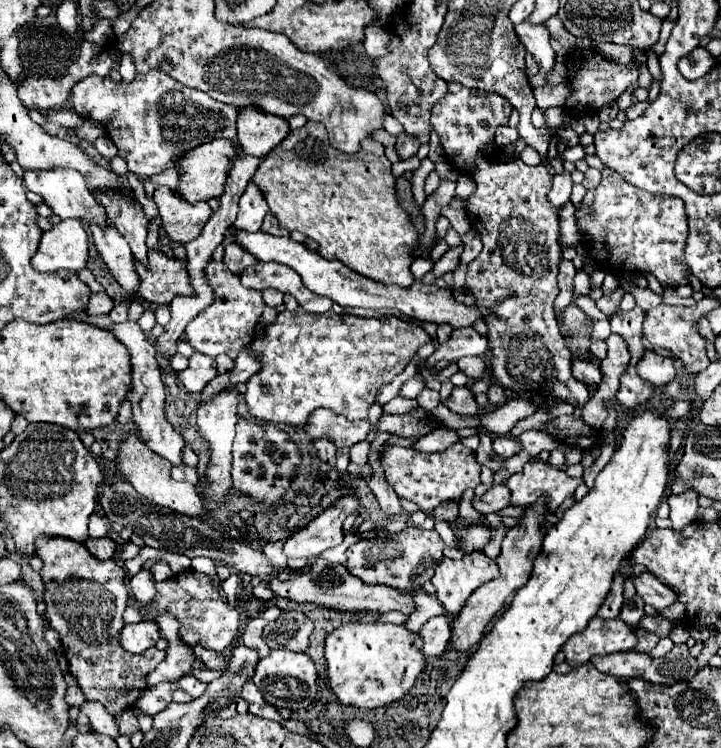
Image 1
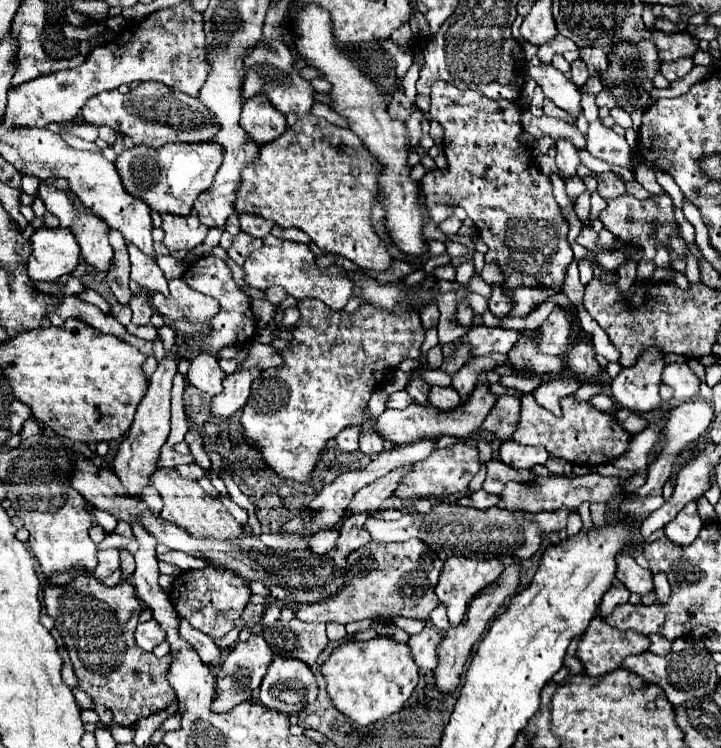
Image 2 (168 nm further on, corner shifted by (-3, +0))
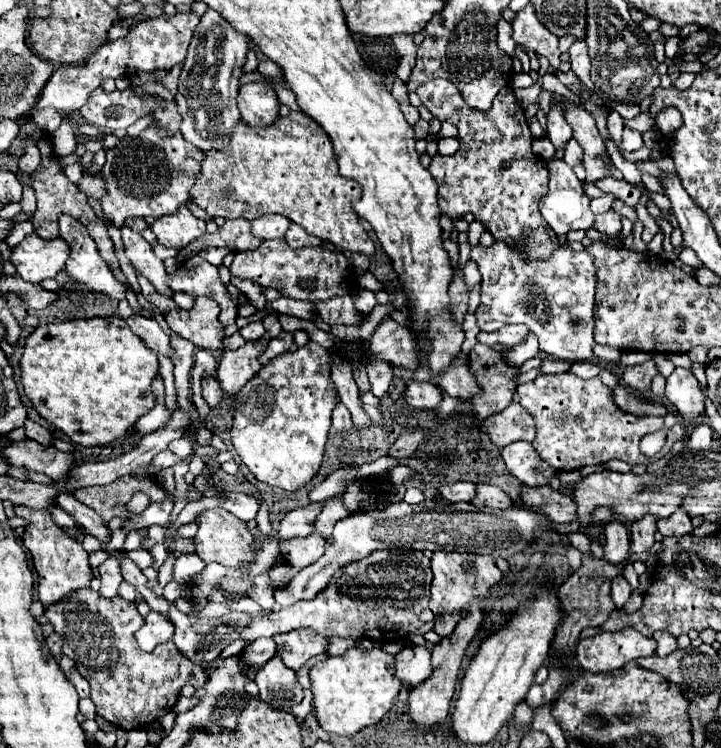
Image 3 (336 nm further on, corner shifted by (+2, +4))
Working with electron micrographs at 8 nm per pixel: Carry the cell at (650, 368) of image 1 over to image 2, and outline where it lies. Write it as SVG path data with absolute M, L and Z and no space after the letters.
M687 362L681 364L669 364L663 370L663 382L673 388L673 398L679 402L691 400L699 396L699 384L701 380L693 374Z

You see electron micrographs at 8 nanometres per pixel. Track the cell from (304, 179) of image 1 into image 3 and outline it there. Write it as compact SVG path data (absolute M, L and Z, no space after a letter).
M292 112L286 118L278 118L272 126L264 128L250 128L244 122L234 126L230 136L230 146L226 152L210 150L206 152L206 160L202 162L202 174L198 182L192 186L190 196L200 208L206 210L210 216L224 216L224 218L246 218L254 220L264 214L282 214L302 226L312 236L322 240L330 240L342 250L358 252L368 258L374 256L374 242L366 234L366 230L358 224L356 212L352 210L352 200L358 200L362 194L362 186L352 178L344 178L338 172L336 154L332 148L332 140L324 134L322 126L306 116L304 112Z

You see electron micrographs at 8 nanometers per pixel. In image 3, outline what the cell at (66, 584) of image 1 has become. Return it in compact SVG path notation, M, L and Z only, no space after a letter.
M90 590L84 598L86 598L86 602L80 602L76 598L76 594L70 594L64 600L46 606L44 614L52 622L56 634L60 634L64 640L62 654L68 656L70 660L74 660L76 670L90 682L90 688L92 688L90 698L96 704L98 716L102 716L104 720L112 722L114 726L118 726L122 730L148 728L150 724L158 722L166 712L172 710L182 686L190 684L194 688L202 688L206 684L206 674L202 672L202 668L198 664L194 664L190 658L186 658L184 654L176 652L174 642L164 642L164 644L156 646L152 652L144 652L138 648L138 644L134 640L134 632L144 622L136 608L138 602L130 602L120 596L104 598Z

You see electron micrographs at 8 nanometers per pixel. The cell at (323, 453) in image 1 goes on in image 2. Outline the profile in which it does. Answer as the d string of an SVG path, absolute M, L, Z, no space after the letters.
M349 426L347 430L343 430L343 432L335 438L339 450L345 450L345 452L359 450L359 434L361 434L361 428L359 428L359 426Z

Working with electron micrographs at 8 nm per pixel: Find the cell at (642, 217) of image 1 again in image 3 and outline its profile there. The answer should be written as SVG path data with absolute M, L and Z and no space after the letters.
M614 210L604 212L604 214L598 214L596 216L596 222L594 222L594 228L598 232L608 234L610 238L614 238L620 232L620 228L622 228L622 216L618 212L614 212Z

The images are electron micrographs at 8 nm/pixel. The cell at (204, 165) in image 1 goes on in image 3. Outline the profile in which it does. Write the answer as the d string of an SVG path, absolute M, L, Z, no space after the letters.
M146 128L138 136L124 136L114 148L106 150L106 164L102 176L106 178L106 198L102 198L102 212L108 224L122 228L124 220L134 216L166 216L176 214L182 204L190 200L190 188L202 172L204 152L188 142L180 132L166 136L164 130Z

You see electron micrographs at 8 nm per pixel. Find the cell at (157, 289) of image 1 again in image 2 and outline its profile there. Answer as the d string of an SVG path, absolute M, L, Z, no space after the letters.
M183 278L169 280L169 290L171 290L169 296L155 292L151 298L155 312L159 312L163 318L205 322L213 318L215 312L219 312L219 302L215 302L215 298L193 292L183 282Z

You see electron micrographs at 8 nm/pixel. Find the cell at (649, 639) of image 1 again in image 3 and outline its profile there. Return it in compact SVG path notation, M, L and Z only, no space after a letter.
M654 632L654 640L658 642L658 648L656 648L658 656L668 656L670 652L674 652L678 648L676 638L666 634L666 632Z

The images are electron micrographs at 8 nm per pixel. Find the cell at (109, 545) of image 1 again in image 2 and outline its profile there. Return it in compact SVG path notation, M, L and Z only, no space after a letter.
M115 548L103 550L97 554L97 558L99 558L99 566L95 568L95 574L99 580L103 580L103 578L111 576L115 570L119 570L119 564L121 564L119 562L119 550L115 550Z

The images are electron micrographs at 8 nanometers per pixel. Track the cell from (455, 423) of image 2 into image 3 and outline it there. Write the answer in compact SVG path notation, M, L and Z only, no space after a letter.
M476 344L470 352L470 366L480 388L480 392L472 396L472 416L476 420L484 420L488 414L504 410L512 402L518 368L504 366L506 362L500 358L502 350L506 350L506 346Z

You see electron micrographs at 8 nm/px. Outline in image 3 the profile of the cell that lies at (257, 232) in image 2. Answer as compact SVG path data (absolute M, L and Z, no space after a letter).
M266 214L256 220L250 220L250 226L258 238L270 240L270 238L282 238L284 230L290 226L290 220L282 218L280 214Z

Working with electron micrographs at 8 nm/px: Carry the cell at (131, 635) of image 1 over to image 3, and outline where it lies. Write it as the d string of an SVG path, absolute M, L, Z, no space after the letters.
M150 612L144 620L146 620L144 626L136 632L136 642L138 642L138 646L140 646L142 650L150 652L150 650L154 650L158 644L172 640L174 626L172 626L170 620L162 618L162 614Z

